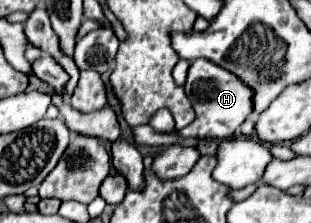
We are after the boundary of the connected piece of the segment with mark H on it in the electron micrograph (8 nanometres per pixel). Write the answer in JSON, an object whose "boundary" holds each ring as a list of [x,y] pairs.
{"boundary":[[[198,58],[188,68],[186,78],[186,94],[194,106],[196,120],[188,126],[190,132],[182,132],[184,138],[210,138],[210,140],[226,140],[234,136],[236,128],[246,120],[252,112],[252,90],[244,86],[234,74],[212,64],[210,60]]]}

